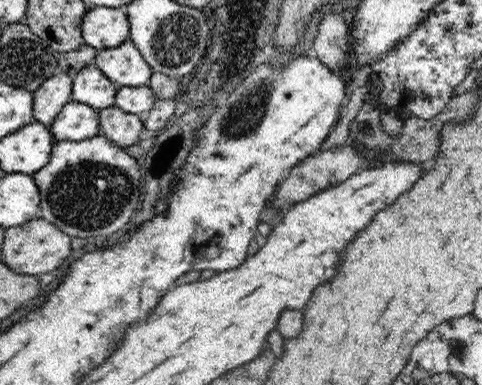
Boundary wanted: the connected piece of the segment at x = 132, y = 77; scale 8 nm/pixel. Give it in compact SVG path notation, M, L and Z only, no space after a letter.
M130 38L115 48L97 51L95 66L113 85L121 87L148 85L153 74L145 57Z

